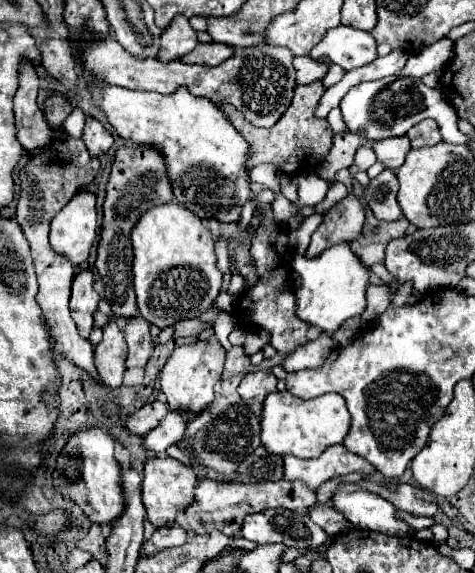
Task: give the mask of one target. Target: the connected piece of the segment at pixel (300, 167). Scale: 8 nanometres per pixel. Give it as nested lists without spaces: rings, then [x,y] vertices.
[[[316,80],[310,84],[296,84],[296,92],[294,92],[292,104],[288,106],[288,112],[284,112],[284,116],[272,128],[256,128],[256,126],[248,124],[248,120],[244,120],[244,116],[240,116],[240,112],[236,112],[236,108],[232,108],[230,104],[220,104],[218,108],[224,110],[224,116],[230,120],[230,124],[250,144],[246,168],[252,168],[256,164],[272,164],[278,170],[286,170],[286,166],[292,166],[290,170],[294,174],[296,172],[298,174],[314,172],[322,164],[326,154],[330,152],[332,136],[334,136],[328,120],[314,116],[314,110],[318,108],[318,102],[324,92],[326,92],[326,88],[324,88],[322,80]]]

